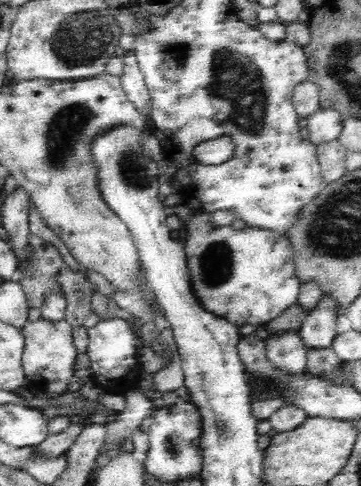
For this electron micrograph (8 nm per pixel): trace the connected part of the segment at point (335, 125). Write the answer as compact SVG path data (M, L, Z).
M331 107L321 108L308 118L309 141L315 145L334 142L340 138L344 119Z

